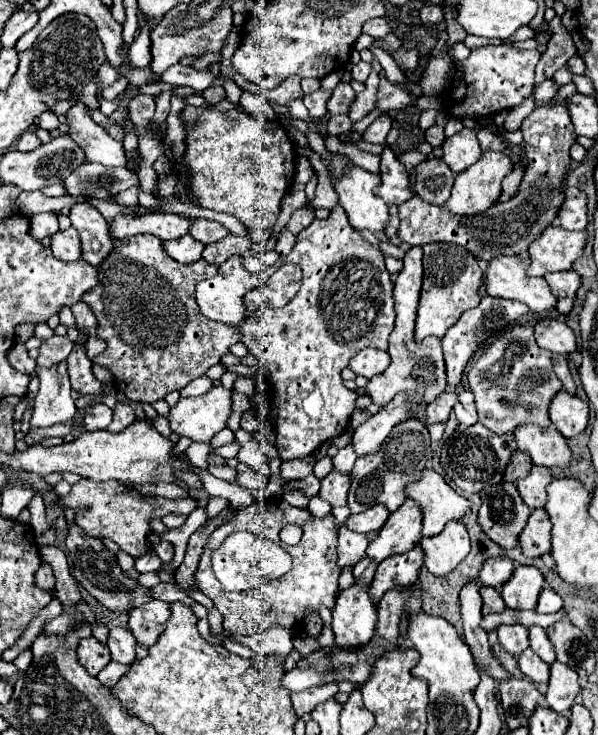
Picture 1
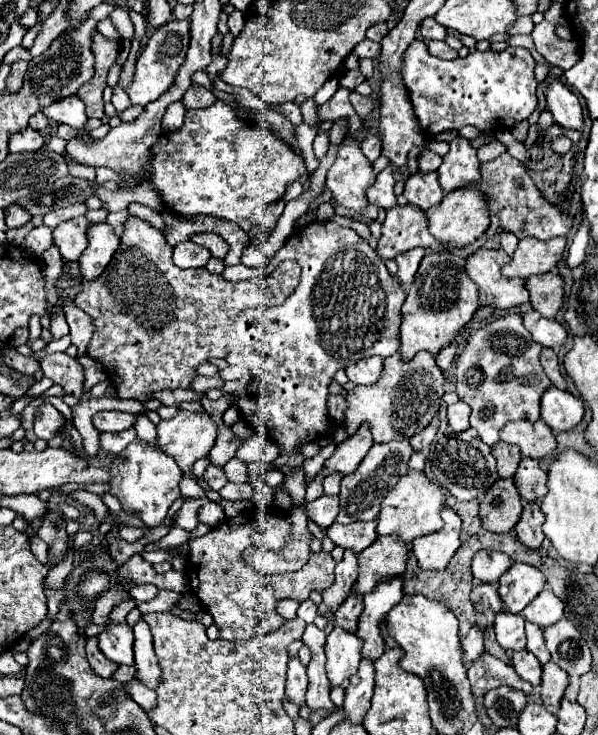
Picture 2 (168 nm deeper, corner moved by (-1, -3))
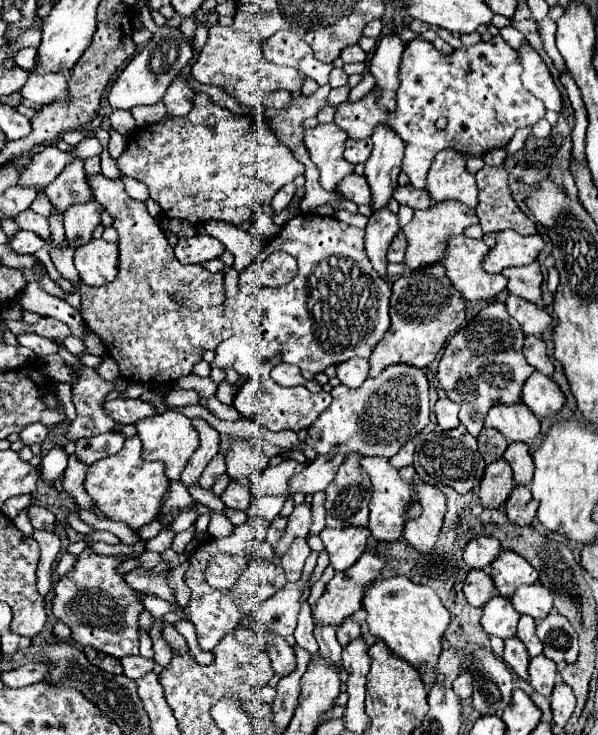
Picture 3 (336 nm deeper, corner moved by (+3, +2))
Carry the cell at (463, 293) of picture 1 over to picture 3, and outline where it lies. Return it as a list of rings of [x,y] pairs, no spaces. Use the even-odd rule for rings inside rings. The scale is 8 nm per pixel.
[[[441,264],[425,268],[425,272],[413,272],[413,276],[403,274],[393,282],[391,290],[391,326],[369,356],[371,378],[393,364],[427,368],[435,360],[437,352],[445,346],[447,338],[453,336],[465,320],[465,300],[457,294],[453,284],[449,284],[449,278],[445,276],[445,268],[441,268]]]

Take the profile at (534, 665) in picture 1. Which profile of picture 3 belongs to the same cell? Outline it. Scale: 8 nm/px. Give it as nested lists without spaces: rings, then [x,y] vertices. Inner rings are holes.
[[[507,638],[507,640],[505,640],[503,660],[505,660],[505,664],[507,664],[521,680],[527,680],[529,656],[527,656],[525,646],[521,644],[521,640],[517,640],[517,638]]]

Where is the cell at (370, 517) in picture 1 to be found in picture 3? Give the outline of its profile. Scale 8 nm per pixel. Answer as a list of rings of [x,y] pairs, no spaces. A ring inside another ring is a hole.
[[[325,528],[319,538],[323,540],[323,546],[329,554],[329,564],[335,568],[335,572],[345,572],[367,550],[369,530],[367,528],[341,528],[341,530]]]

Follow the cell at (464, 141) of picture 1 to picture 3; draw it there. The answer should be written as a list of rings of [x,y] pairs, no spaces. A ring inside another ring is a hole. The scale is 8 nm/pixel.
[[[439,152],[437,160],[433,162],[429,176],[427,176],[427,192],[433,202],[445,202],[445,200],[457,200],[475,210],[477,206],[477,184],[475,178],[465,168],[465,156],[457,156],[455,152]]]

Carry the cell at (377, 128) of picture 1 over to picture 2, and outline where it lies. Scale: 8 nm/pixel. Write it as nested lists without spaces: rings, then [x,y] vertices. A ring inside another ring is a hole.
[[[369,135],[361,141],[361,151],[369,161],[375,161],[381,155],[381,139],[375,135]]]

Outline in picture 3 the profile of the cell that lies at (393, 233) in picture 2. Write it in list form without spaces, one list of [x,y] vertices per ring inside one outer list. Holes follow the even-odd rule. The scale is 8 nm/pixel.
[[[381,208],[377,214],[373,214],[369,218],[369,224],[365,228],[365,254],[371,260],[373,270],[387,280],[387,248],[395,236],[395,232],[399,232],[399,222],[397,216],[393,212],[389,212],[387,208]]]

